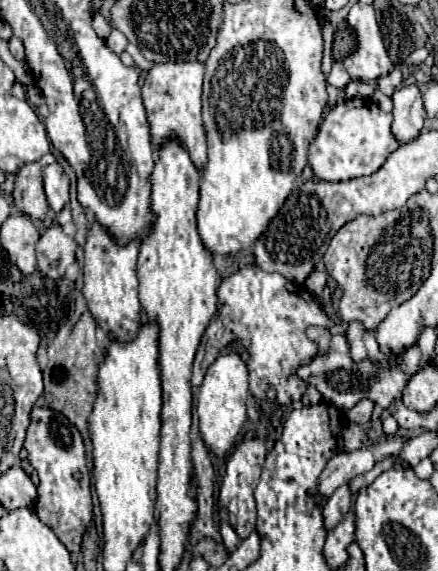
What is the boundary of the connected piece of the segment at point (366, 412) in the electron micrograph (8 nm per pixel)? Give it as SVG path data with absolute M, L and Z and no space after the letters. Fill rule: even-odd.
M362 399L362 401L360 401L356 407L352 407L346 415L348 415L348 419L350 419L350 421L354 421L356 425L366 427L366 425L368 425L368 421L370 421L370 415L372 415L372 407L374 407L374 403L372 403L372 401Z

